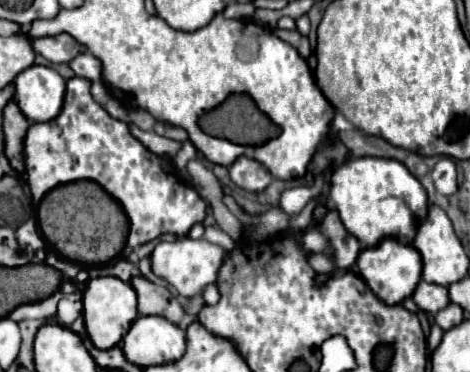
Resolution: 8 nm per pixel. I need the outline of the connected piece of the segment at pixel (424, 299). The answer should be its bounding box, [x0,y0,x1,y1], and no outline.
[413,281,451,313]

